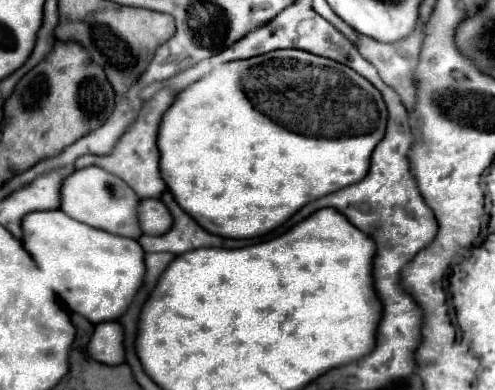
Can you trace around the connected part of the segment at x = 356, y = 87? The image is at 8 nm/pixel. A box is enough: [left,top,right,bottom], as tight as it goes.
[160,50,388,238]

